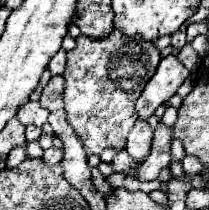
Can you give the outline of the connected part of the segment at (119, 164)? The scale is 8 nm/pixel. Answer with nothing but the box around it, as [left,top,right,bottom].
[114,149,136,173]

